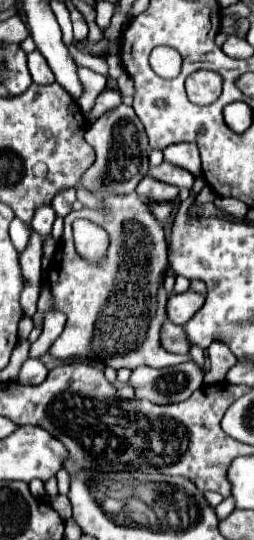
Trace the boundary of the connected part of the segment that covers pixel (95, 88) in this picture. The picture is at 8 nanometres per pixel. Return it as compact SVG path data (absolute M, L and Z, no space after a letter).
M82 66L78 68L78 78L80 78L82 88L84 88L82 98L78 98L78 106L80 106L80 110L86 114L86 112L92 108L96 96L104 90L104 86L106 86L106 78L100 76L100 74L96 74L94 70L82 68Z

